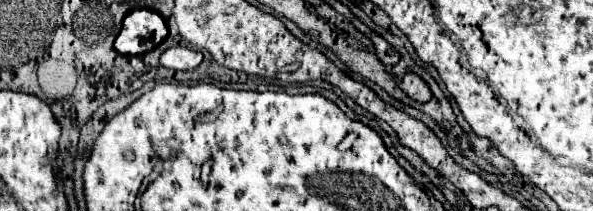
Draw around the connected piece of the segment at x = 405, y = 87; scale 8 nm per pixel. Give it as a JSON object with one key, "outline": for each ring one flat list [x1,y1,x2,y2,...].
{"outline":[[407,72,401,80,399,80,399,88,417,102,427,102,431,98,431,90,427,88,427,84,413,72]]}

